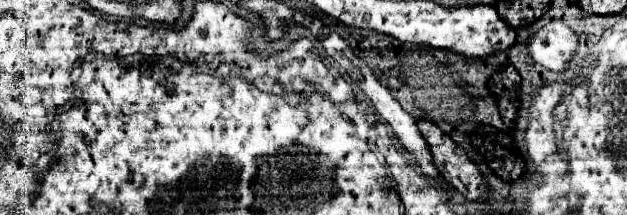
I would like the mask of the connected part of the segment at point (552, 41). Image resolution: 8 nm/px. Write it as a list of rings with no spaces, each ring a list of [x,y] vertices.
[[[560,21],[544,25],[526,41],[526,49],[532,61],[552,71],[566,69],[566,63],[574,55],[576,45],[578,37],[574,35],[574,31]]]

